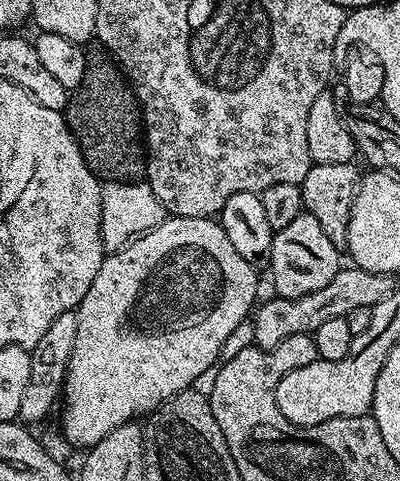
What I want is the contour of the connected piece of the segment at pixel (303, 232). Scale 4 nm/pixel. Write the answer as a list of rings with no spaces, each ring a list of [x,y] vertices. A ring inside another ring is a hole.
[[[305,213],[296,217],[286,228],[274,233],[270,246],[268,262],[274,270],[273,294],[280,299],[299,299],[308,293],[316,293],[316,289],[324,289],[340,269],[338,255],[340,248],[328,241],[316,217]]]

